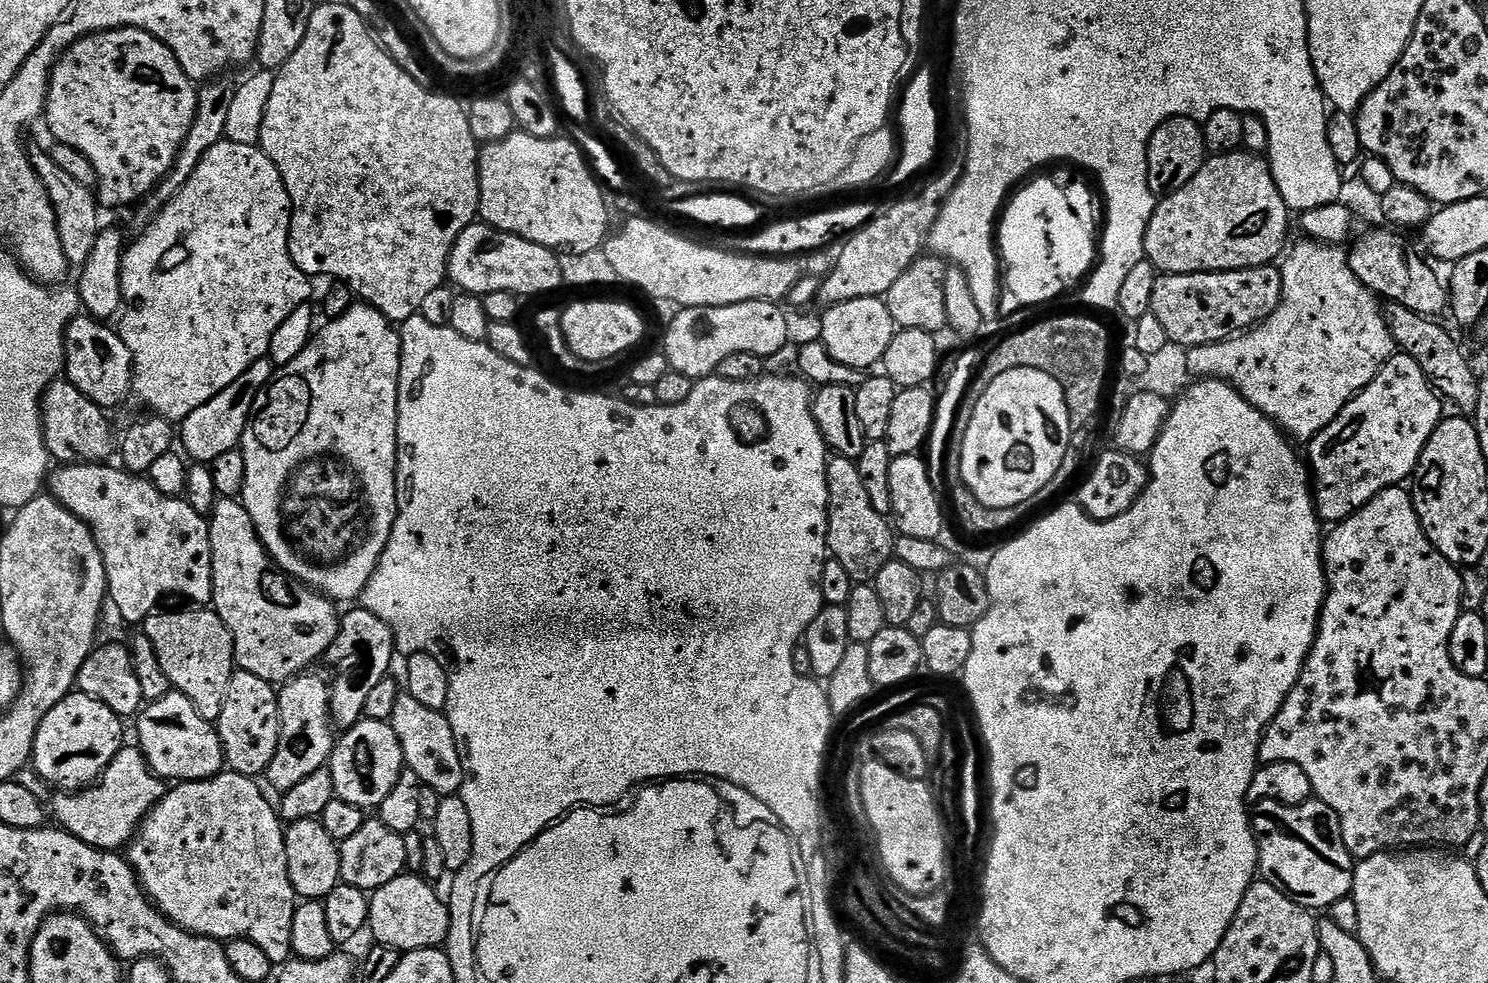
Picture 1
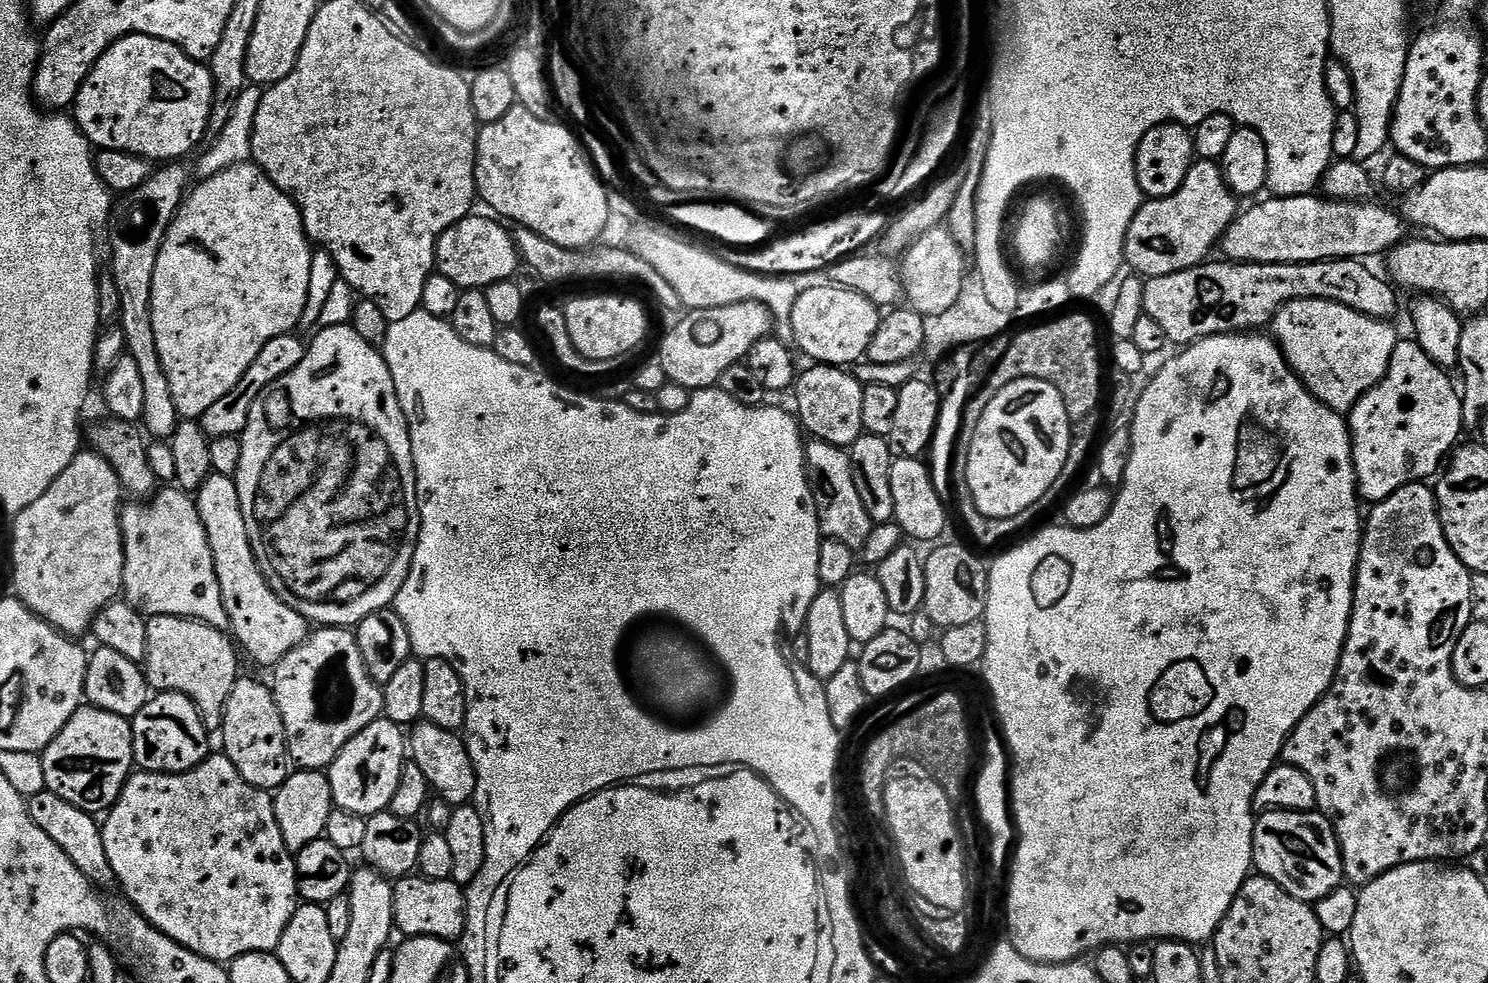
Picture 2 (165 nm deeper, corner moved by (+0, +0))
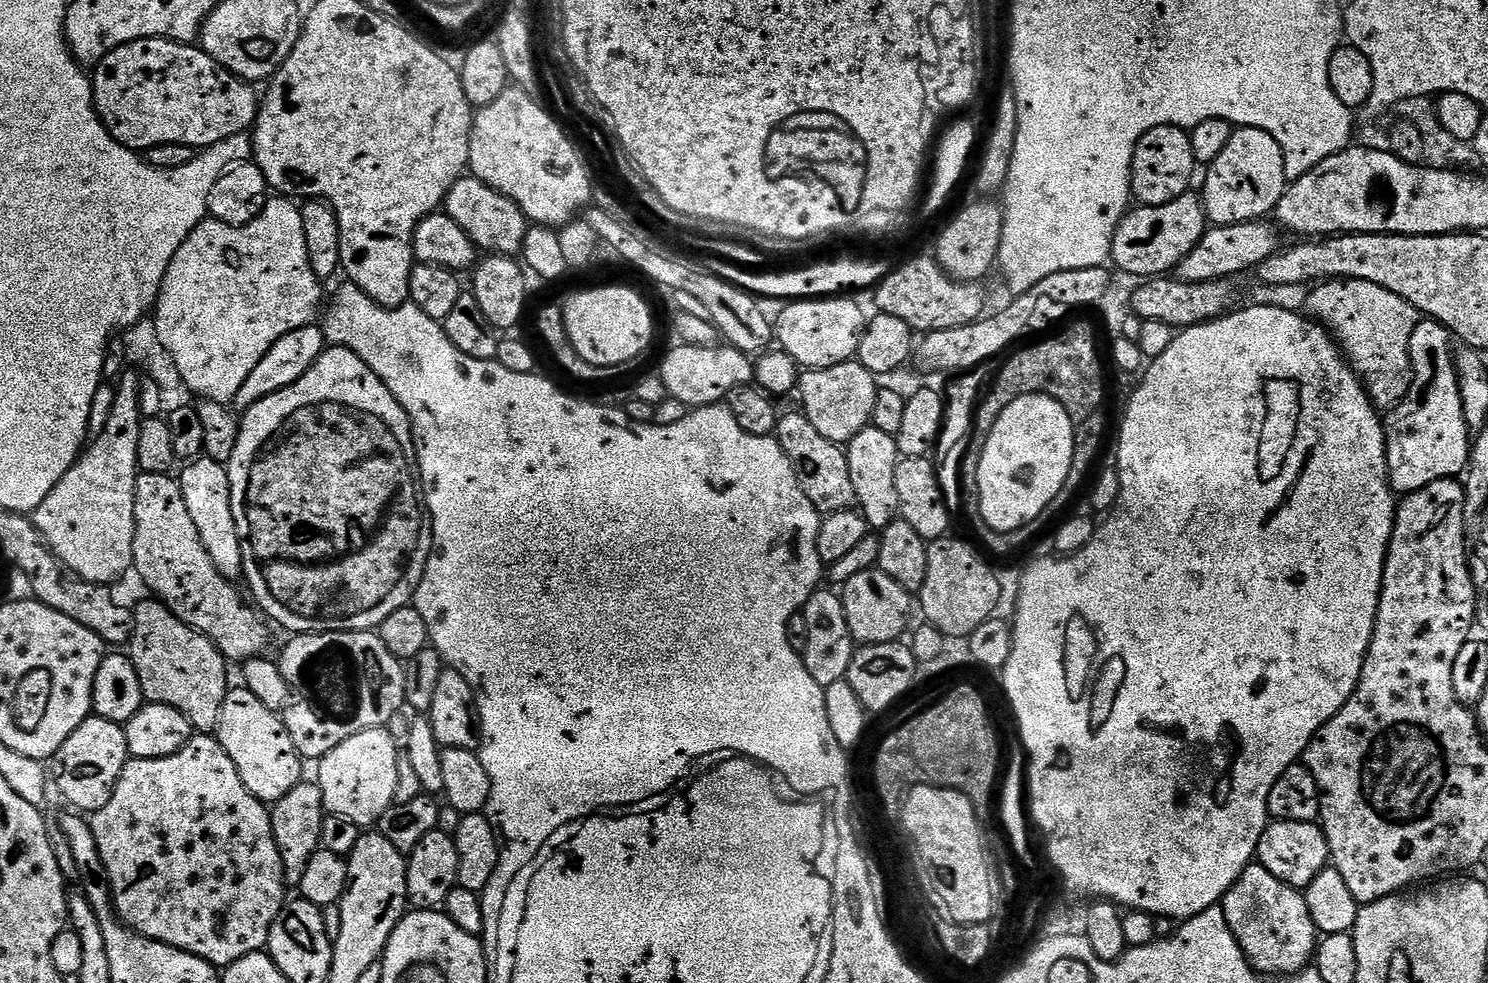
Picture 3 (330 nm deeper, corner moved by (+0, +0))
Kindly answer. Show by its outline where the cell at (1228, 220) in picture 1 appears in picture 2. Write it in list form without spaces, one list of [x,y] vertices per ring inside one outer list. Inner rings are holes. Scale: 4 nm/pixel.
[[[1197,159],[1186,182],[1172,196],[1141,203],[1124,239],[1124,258],[1127,267],[1141,277],[1165,276],[1196,268],[1221,243],[1227,230],[1238,217],[1238,197],[1215,160]]]

